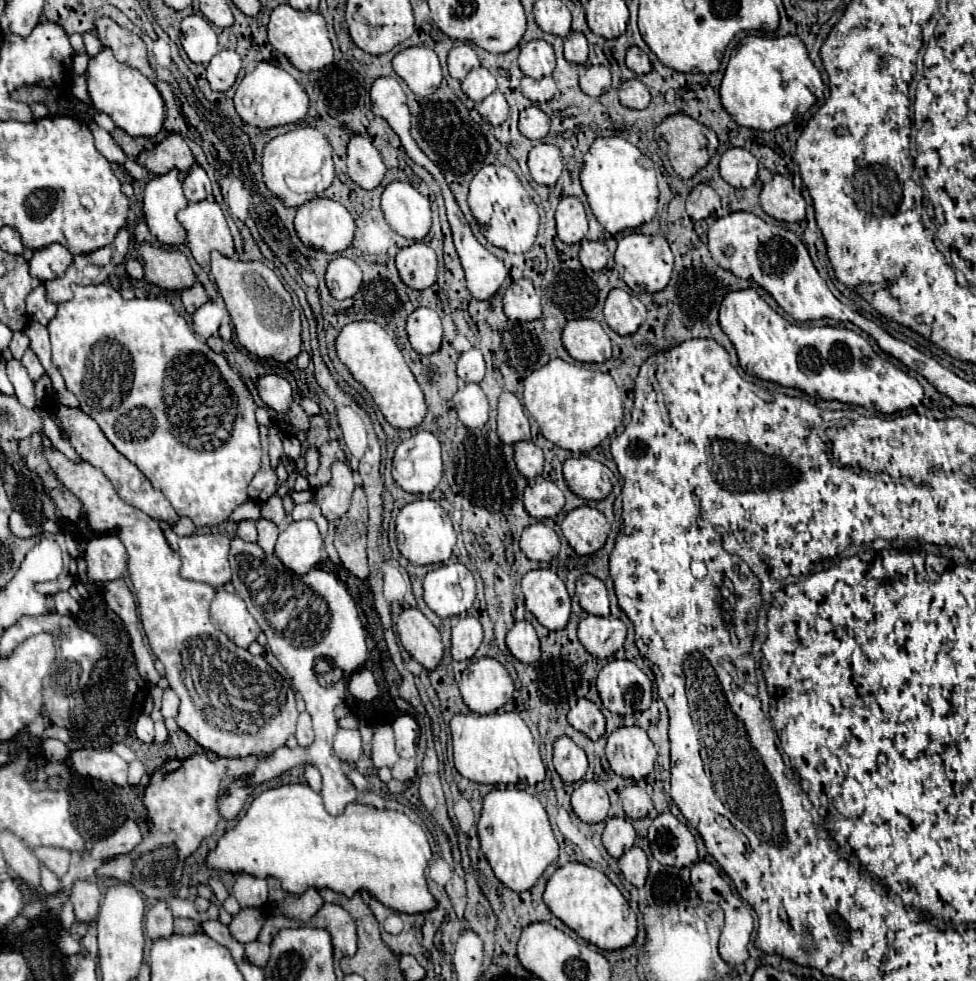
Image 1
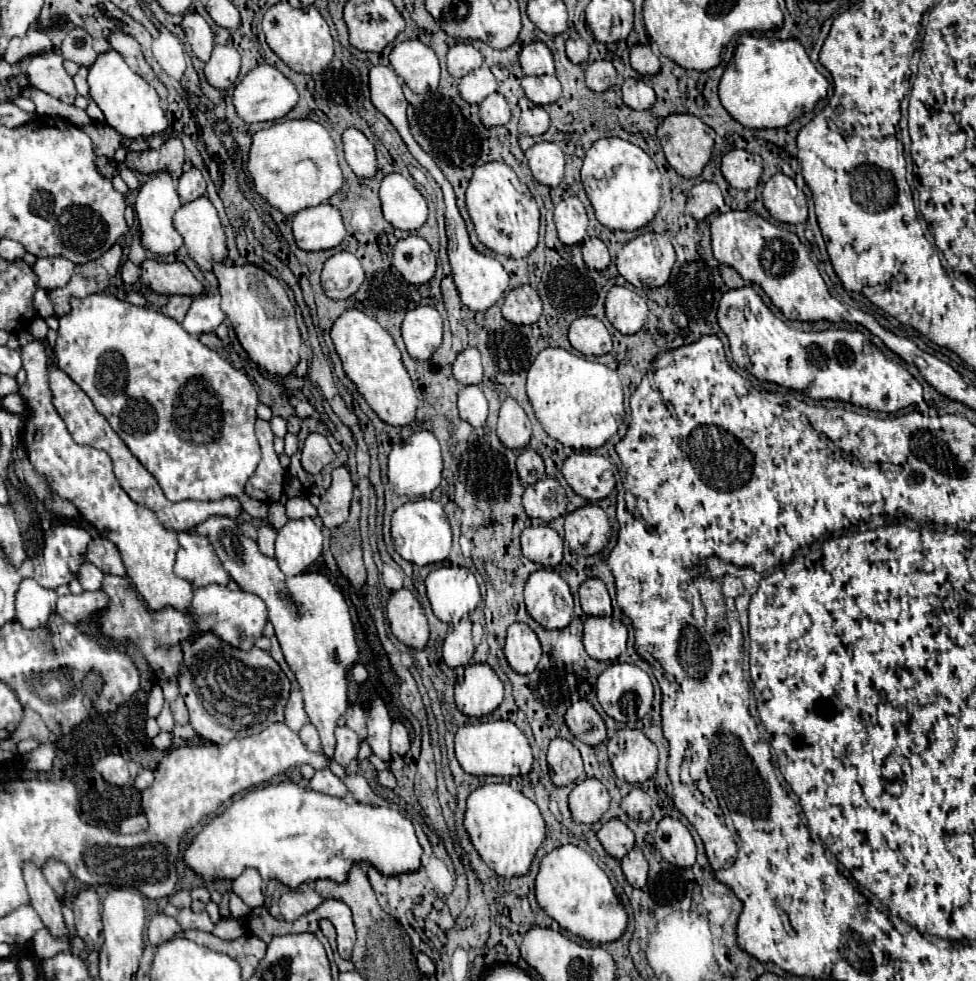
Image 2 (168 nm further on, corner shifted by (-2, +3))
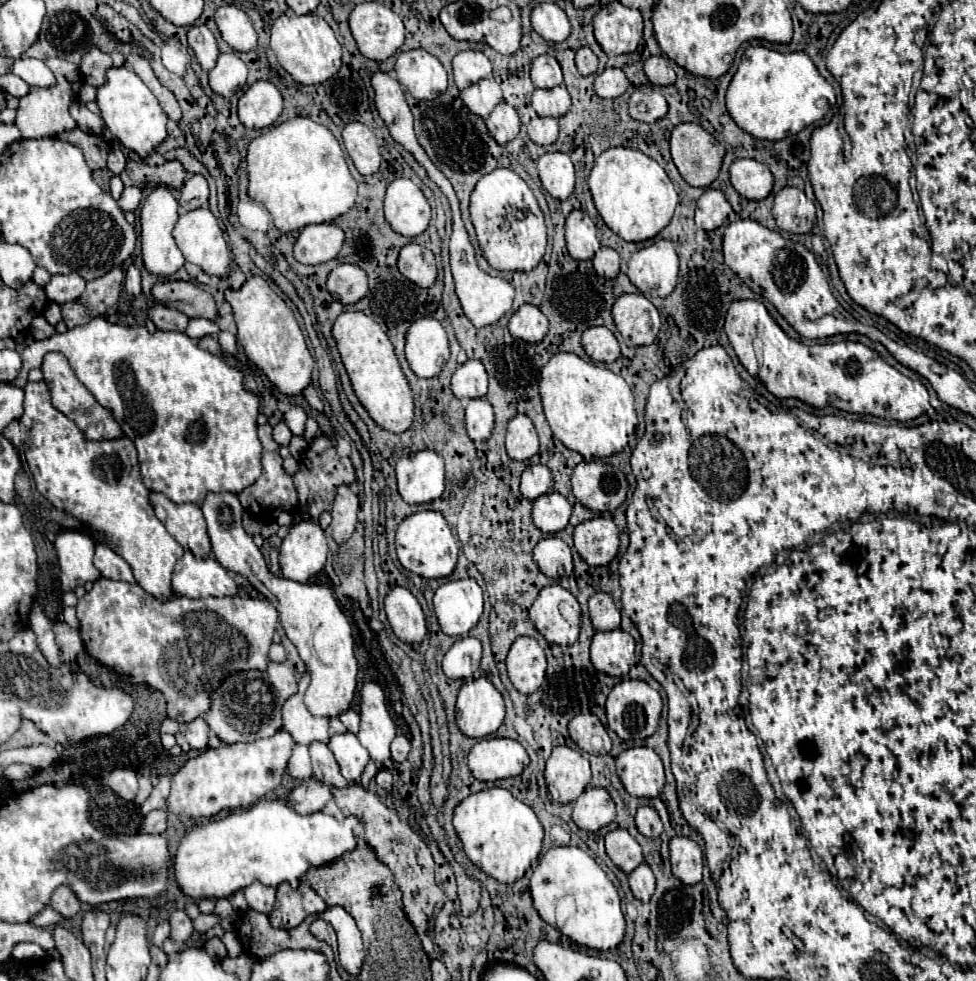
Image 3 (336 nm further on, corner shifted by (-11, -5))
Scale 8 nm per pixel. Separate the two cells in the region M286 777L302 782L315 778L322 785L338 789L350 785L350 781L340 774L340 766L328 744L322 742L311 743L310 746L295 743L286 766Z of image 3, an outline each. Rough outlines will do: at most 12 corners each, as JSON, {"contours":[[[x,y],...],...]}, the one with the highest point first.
{"contours":[[[327,743],[309,746],[313,778],[349,787]],[[295,743],[288,779],[313,778],[309,746]]]}

